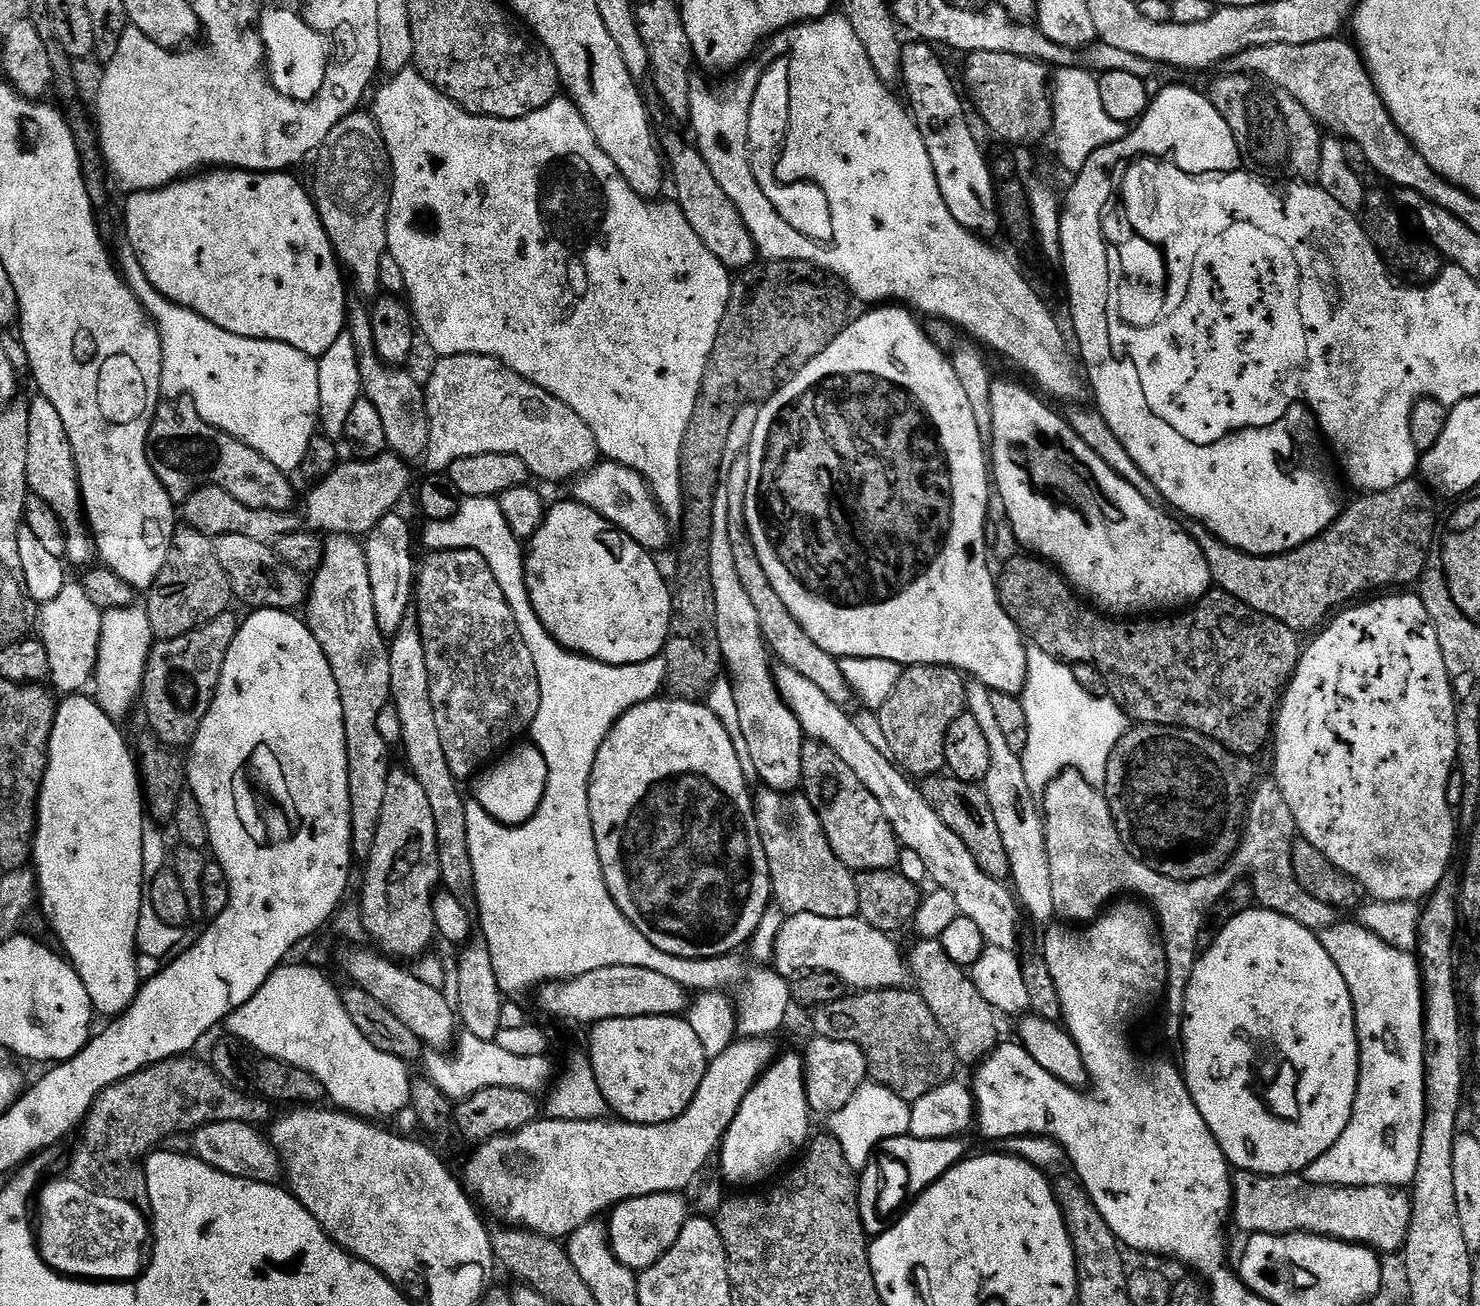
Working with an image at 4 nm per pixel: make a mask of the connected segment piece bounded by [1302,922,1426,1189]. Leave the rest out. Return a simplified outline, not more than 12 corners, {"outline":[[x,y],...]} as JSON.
{"outline":[[1359,922],[1319,933],[1354,1002],[1360,1077],[1304,1179],[1411,1185],[1424,985]]}

